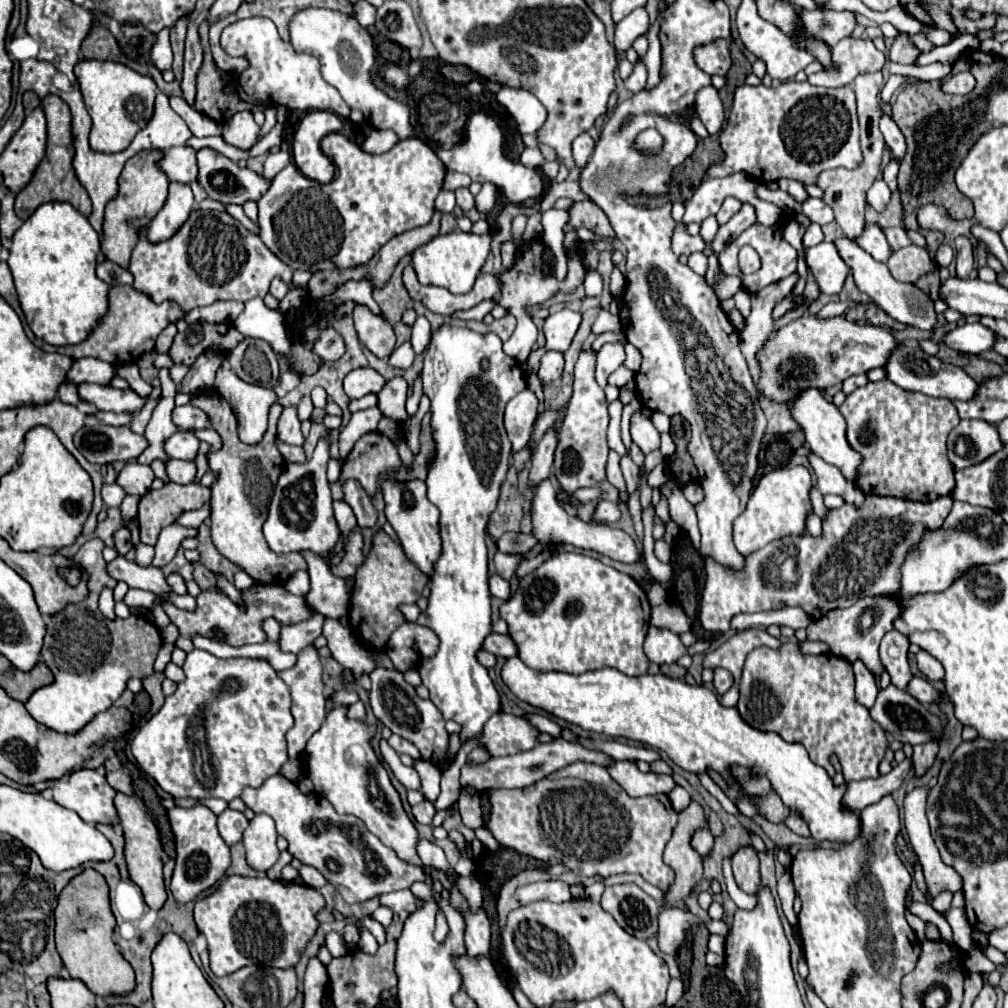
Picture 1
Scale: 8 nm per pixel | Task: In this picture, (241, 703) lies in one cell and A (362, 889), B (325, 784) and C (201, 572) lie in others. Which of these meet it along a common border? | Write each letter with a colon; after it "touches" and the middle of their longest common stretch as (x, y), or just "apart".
A: touches (260, 785)
B: apart
C: apart

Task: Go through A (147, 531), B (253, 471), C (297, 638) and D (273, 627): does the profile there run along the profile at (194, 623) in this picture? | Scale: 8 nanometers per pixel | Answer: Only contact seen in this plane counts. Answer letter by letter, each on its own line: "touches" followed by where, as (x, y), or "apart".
A: apart
B: touches (270, 583)
C: touches (298, 621)
D: touches (263, 629)

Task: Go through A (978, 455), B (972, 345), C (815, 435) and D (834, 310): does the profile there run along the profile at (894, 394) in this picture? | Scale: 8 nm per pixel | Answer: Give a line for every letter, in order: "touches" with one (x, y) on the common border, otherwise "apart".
A: touches (946, 446)
B: apart
C: touches (849, 444)
D: apart

